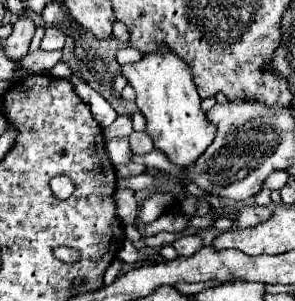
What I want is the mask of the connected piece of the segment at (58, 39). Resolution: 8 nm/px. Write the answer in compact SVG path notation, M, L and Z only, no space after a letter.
M46 27L40 48L44 50L60 50L65 44L65 34L57 27Z

